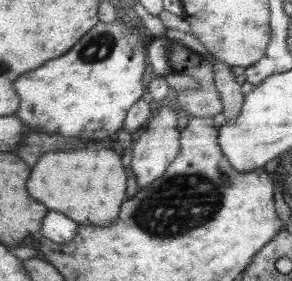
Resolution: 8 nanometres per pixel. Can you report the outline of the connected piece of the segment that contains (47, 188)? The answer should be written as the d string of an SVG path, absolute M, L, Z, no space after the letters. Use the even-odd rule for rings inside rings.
M87 144L83 148L47 152L41 156L27 180L27 192L47 208L63 212L78 224L107 226L119 216L129 175L117 152L97 144Z

